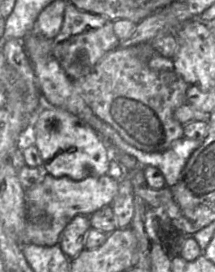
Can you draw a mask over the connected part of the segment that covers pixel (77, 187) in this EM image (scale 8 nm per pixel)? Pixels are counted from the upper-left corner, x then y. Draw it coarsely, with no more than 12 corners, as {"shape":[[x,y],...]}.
{"shape":[[47,174],[25,190],[22,243],[58,244],[76,215],[112,204],[118,180]]}

